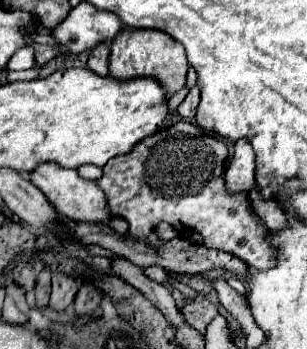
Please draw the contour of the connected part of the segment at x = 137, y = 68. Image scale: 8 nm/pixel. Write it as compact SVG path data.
M123 28L119 32L119 38L111 42L111 54L109 54L109 74L113 78L125 80L135 76L155 76L163 82L167 96L175 94L187 76L187 58L181 42L175 42L169 34L163 34L161 30L141 30L141 28Z

